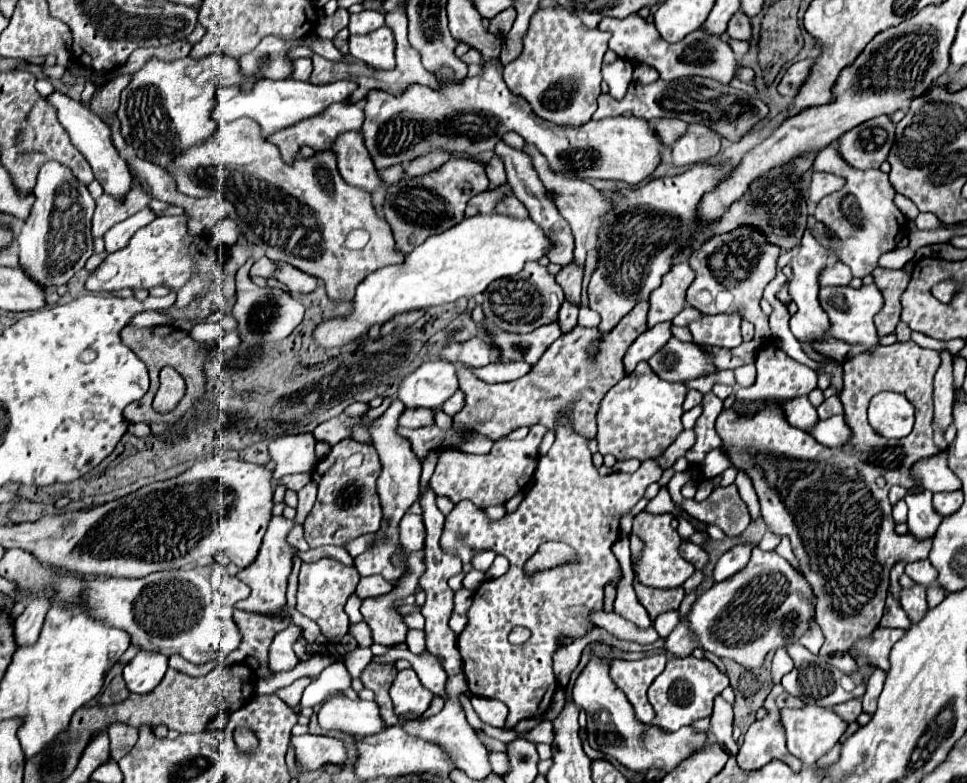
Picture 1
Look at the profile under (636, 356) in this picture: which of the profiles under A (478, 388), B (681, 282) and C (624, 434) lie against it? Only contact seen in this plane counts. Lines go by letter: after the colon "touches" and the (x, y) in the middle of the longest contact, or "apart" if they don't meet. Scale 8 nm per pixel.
A: touches (626, 351)
B: touches (658, 323)
C: touches (634, 367)

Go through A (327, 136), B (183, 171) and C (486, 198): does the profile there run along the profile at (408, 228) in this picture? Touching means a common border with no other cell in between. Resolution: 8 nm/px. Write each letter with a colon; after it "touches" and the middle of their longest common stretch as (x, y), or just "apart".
A: apart
B: touches (393, 237)
C: touches (476, 195)

